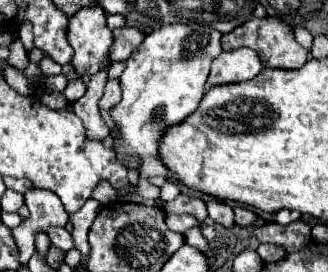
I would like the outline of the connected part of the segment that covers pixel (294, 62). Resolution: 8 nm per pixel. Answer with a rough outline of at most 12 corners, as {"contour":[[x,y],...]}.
{"contour":[[278,17],[250,19],[220,39],[250,47],[264,67],[298,69],[308,51]]}

